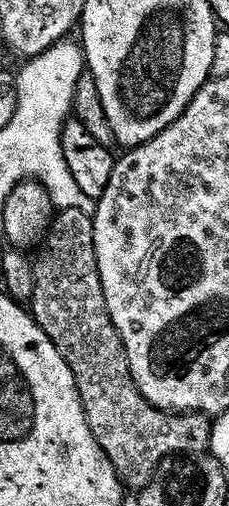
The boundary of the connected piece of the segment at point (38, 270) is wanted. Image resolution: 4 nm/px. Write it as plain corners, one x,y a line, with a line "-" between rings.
61,209
55,214
46,236
36,248
38,256
35,254
32,259
34,288
28,310
40,325
40,329
44,329
48,341
52,341
60,357
64,357
68,369
72,369
72,377
80,393
80,405
84,409
88,429
92,429
92,437
96,437
108,461
112,461
112,469
116,469
119,481
127,488
140,489
154,475
159,463
171,454
170,427
198,427
204,423
204,419
197,413
161,411
158,407
153,407
140,393
138,383
130,372
120,333
116,333
116,325
112,325
112,317
104,301
104,289
100,285
100,273
96,269
93,228
92,216
80,213
80,209

